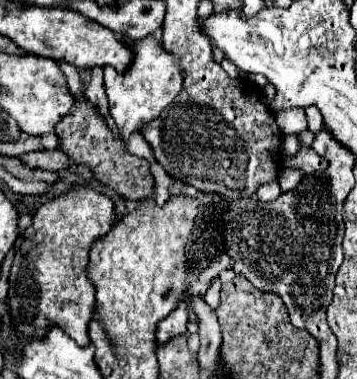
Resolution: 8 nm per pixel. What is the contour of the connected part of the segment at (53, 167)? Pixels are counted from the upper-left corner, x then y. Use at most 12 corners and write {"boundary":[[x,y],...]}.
{"boundary":[[62,151],[26,153],[28,167],[58,171],[74,165]]}

